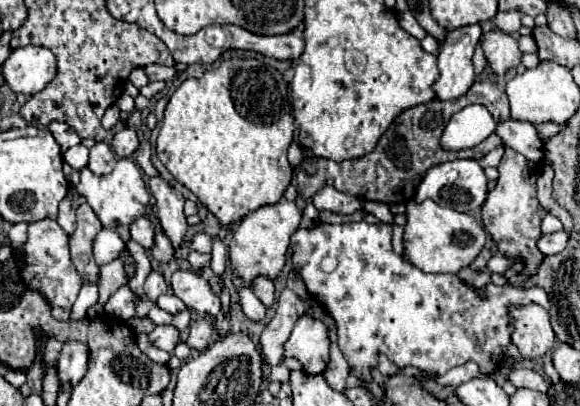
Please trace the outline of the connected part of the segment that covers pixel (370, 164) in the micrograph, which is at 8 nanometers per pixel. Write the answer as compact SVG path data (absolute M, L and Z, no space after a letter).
M473 83L473 87L459 99L451 101L429 101L423 105L417 105L413 109L407 109L393 121L393 125L383 133L381 141L377 143L375 151L369 153L363 159L351 159L351 161L329 161L329 159L319 159L317 161L317 173L307 175L305 171L299 171L297 175L297 189L303 197L311 199L323 185L333 185L341 193L349 193L359 199L371 199L371 201L381 201L381 203L409 203L413 199L413 193L419 185L421 177L431 169L433 165L453 161L453 159L481 159L489 151L501 145L501 139L495 133L490 135L483 143L479 143L473 149L461 149L461 151L447 151L441 147L441 135L451 119L453 113L461 111L467 105L479 103L484 105L496 121L505 121L510 117L510 106L507 93L501 91L495 83Z

